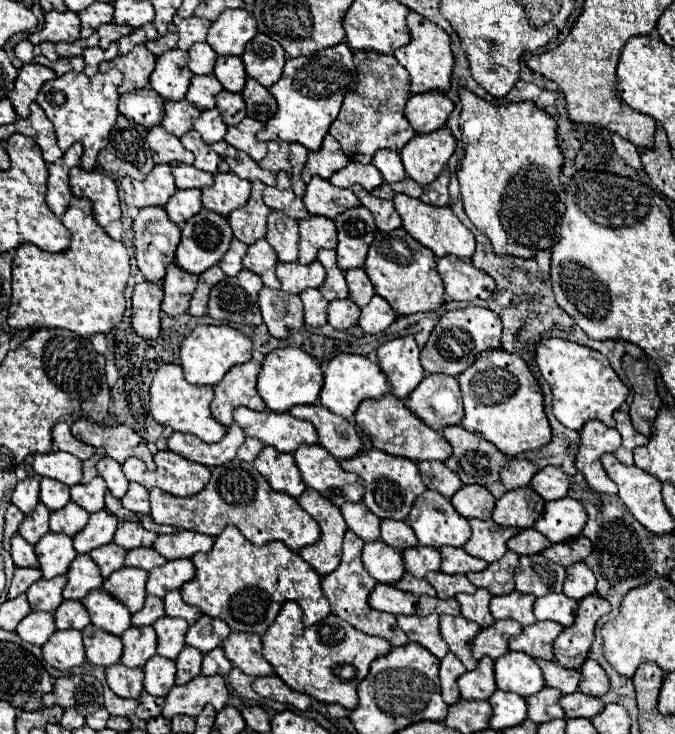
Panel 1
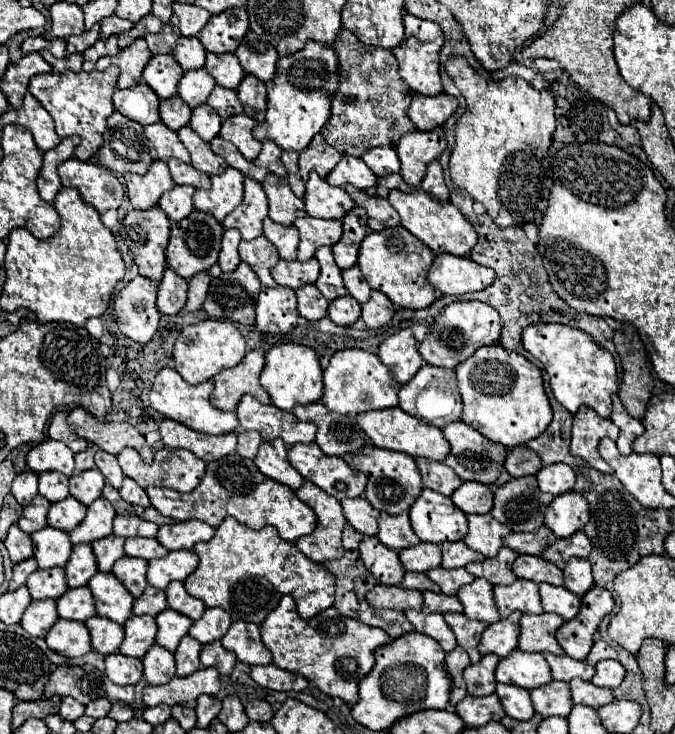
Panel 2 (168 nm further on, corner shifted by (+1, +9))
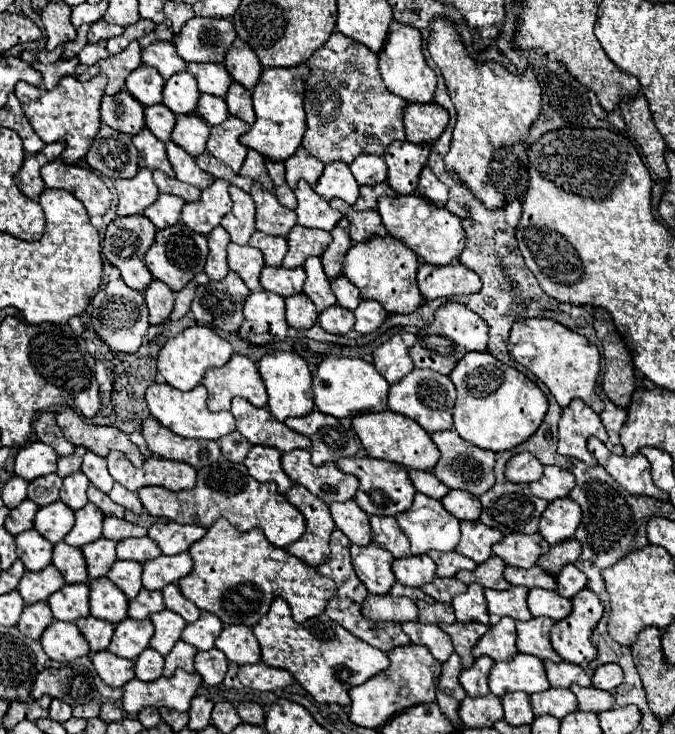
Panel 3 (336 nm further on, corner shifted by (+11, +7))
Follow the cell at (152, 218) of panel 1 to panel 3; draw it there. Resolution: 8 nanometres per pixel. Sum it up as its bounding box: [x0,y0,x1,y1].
[103,215,157,291]

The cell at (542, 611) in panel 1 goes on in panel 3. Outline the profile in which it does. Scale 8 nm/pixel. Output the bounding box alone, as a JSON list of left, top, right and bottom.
[529,587,571,621]

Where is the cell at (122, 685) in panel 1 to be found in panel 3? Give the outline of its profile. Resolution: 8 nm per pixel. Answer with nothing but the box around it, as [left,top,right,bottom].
[91,651,135,687]

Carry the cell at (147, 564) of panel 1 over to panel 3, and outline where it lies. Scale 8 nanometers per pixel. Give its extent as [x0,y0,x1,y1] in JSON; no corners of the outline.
[117,535,161,563]

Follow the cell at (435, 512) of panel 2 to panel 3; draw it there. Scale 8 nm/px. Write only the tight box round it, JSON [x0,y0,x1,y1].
[397,495,459,555]

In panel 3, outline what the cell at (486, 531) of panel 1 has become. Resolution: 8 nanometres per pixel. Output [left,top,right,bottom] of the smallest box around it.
[455,521,503,563]

